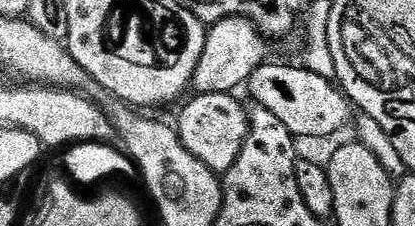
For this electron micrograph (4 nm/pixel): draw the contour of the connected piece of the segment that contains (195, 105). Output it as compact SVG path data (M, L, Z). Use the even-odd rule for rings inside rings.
M200 93L191 98L178 113L178 137L184 147L188 147L188 151L192 151L200 163L204 163L204 167L216 174L225 175L232 163L240 159L244 139L248 139L250 115L247 106L242 106L234 93Z

